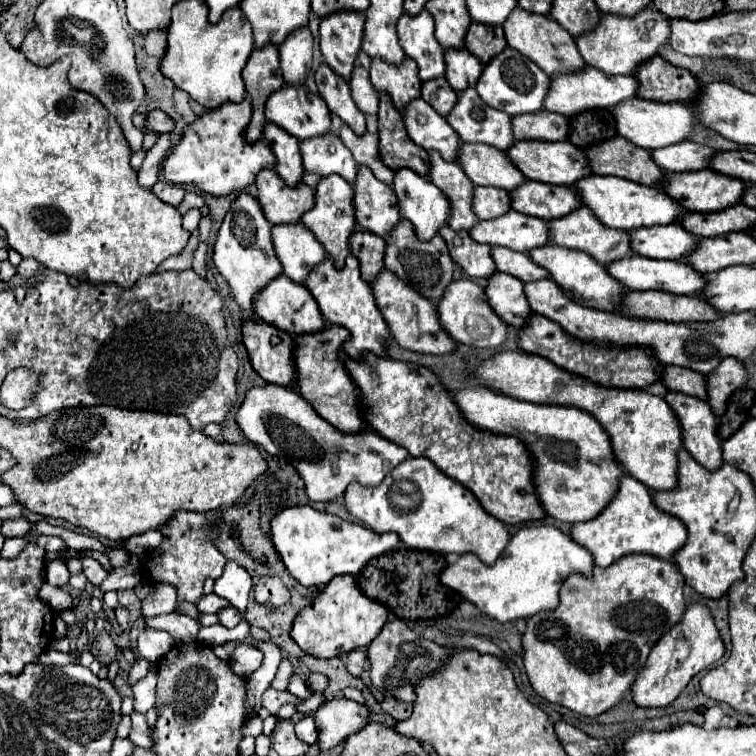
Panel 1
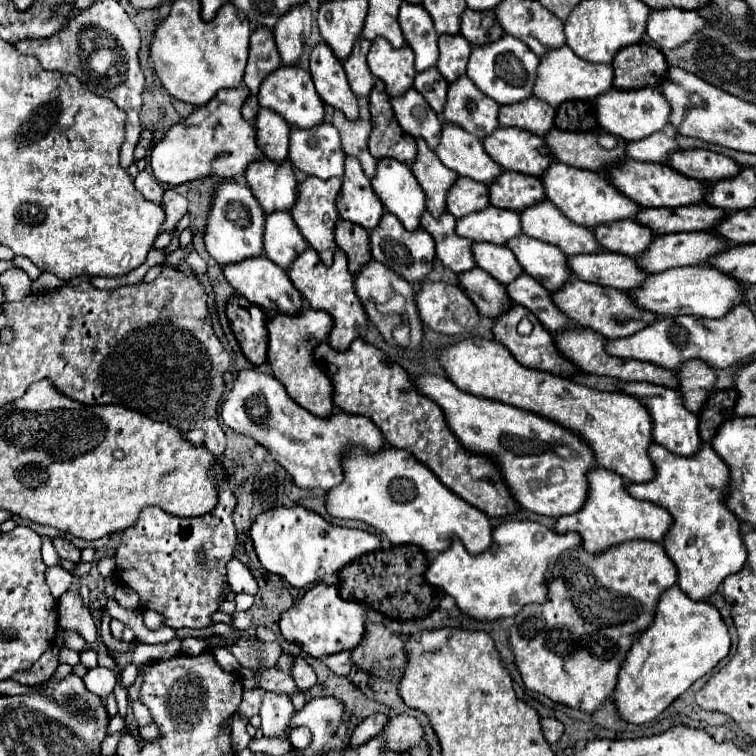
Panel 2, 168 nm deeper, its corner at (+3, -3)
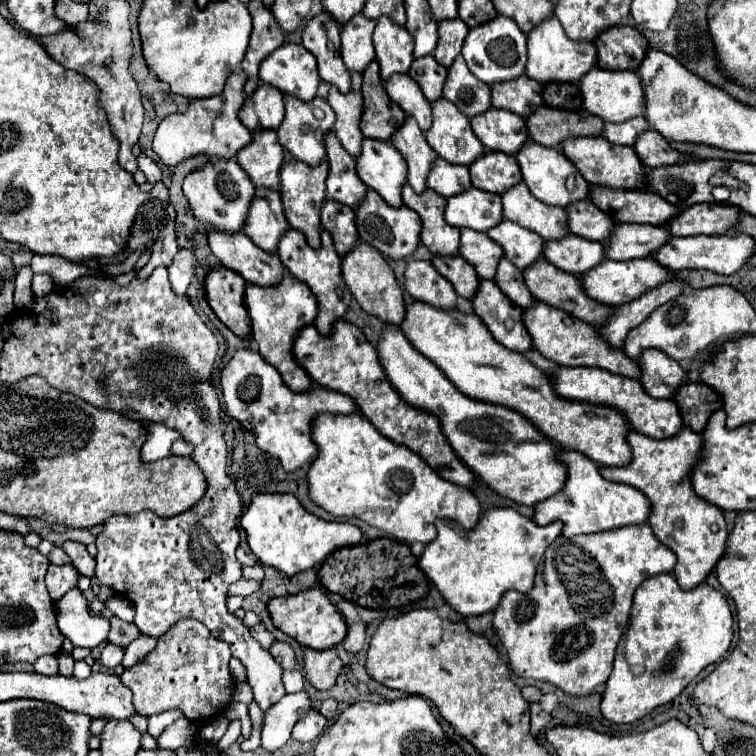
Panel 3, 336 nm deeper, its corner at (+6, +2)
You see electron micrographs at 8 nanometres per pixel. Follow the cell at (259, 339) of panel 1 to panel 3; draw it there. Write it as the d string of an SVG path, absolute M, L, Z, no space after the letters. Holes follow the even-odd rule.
M214 266L206 272L206 300L212 312L238 336L250 336L250 318L244 308L246 282L238 272Z

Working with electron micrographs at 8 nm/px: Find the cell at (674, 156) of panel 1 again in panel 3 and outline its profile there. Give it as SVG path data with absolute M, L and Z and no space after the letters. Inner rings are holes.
M634 116L628 118L624 122L604 122L604 136L608 142L612 144L620 144L620 146L632 146L636 136L640 132L644 132L646 128L650 128L650 124L646 124L644 116Z

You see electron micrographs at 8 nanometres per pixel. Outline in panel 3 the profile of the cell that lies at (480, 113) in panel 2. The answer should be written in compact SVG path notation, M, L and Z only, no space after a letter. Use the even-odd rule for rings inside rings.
M456 56L454 64L448 68L448 78L444 84L444 98L454 102L460 112L468 118L486 112L490 104L490 86L478 80L466 66L462 56Z

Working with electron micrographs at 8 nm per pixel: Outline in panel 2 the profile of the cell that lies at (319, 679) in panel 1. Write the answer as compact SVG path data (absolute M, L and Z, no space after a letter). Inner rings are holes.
M297 657L297 659L295 659L293 679L295 679L295 683L297 683L297 687L299 687L301 691L309 691L309 689L317 683L315 671L311 669L311 665L309 665L303 657Z

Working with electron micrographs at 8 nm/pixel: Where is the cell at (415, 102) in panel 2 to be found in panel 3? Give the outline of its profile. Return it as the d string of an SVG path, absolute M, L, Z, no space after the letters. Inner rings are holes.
M394 74L384 82L384 86L390 98L400 104L406 114L414 116L422 132L426 132L432 124L432 108L420 86L408 74Z

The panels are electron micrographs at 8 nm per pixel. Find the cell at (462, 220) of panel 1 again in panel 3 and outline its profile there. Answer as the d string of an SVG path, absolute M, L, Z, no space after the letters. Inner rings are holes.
M406 116L402 126L392 134L390 142L406 160L408 184L416 192L422 192L422 188L426 186L426 176L430 172L430 164L436 160L436 152L428 146L416 120L412 120L412 116Z

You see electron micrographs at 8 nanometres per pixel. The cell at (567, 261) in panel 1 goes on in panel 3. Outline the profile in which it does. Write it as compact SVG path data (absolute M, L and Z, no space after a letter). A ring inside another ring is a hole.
M502 220L502 224L496 224L488 230L488 236L498 242L504 250L504 256L516 264L520 270L542 258L542 246L544 240L534 234L532 230L518 226L512 220Z

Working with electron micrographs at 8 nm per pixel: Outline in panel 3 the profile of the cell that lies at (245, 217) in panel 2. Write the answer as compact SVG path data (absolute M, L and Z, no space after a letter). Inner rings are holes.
M214 158L204 168L198 168L186 176L184 194L192 206L196 220L206 224L208 228L218 228L224 232L240 232L250 202L254 198L254 184L234 158L232 160Z

